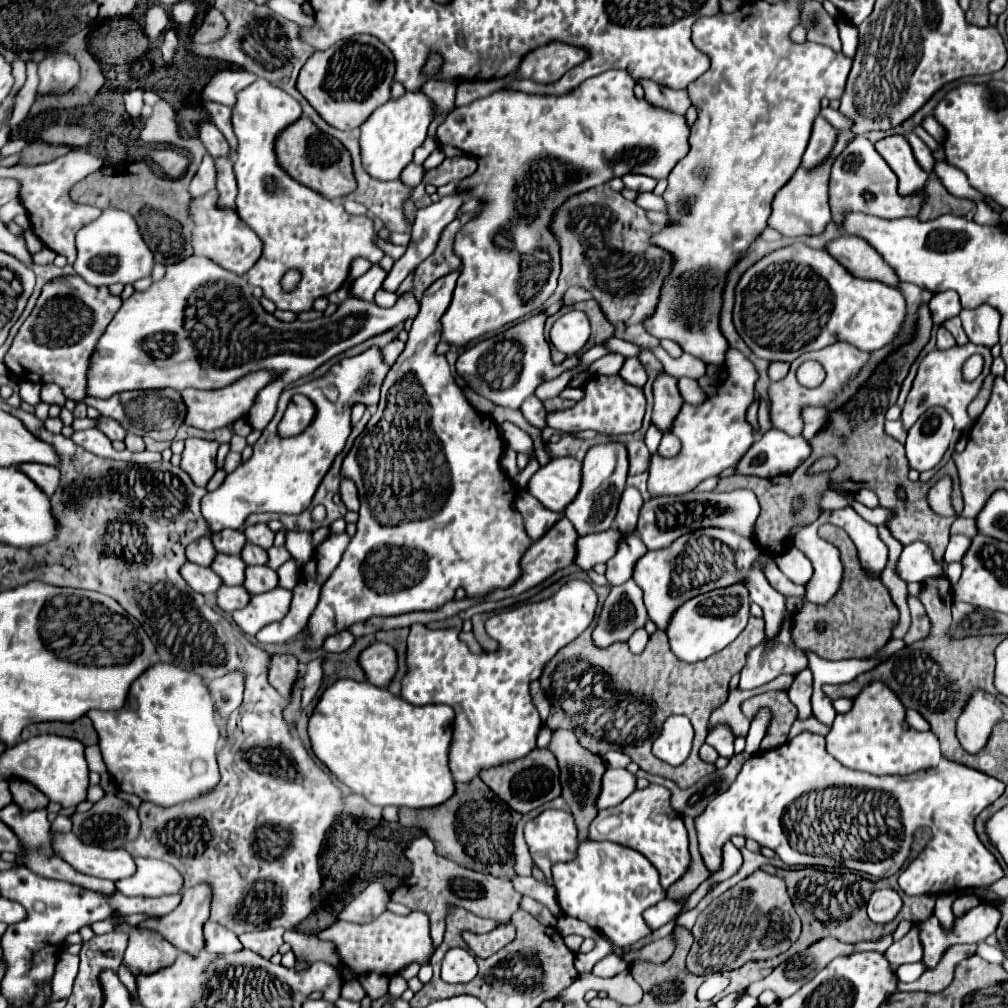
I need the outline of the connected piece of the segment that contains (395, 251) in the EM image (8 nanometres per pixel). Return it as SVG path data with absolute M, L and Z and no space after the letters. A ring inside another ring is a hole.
M378 237L376 239L376 243L378 243L378 246L384 251L384 253L388 254L395 260L398 260L406 251L406 246L393 246L394 244L387 243L381 238Z

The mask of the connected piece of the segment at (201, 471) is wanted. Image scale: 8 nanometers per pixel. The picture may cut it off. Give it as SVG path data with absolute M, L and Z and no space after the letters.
M186 439L180 467L192 477L198 487L206 487L208 479L216 473L216 441L206 439Z

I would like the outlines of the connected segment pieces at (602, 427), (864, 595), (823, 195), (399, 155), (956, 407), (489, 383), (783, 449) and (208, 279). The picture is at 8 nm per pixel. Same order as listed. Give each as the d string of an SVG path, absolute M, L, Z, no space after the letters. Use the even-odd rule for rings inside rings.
M592 375L584 389L584 397L566 411L548 413L548 427L558 431L586 431L592 429L600 435L626 435L642 427L646 397L642 387L626 383L620 375Z
M822 525L820 537L832 543L840 551L840 559L844 565L844 579L840 591L826 605L810 605L804 601L804 607L792 617L794 627L794 643L804 651L812 651L822 659L868 659L874 657L892 637L892 631L898 623L898 607L894 605L890 591L878 577L878 589L874 589L874 579L870 573L860 567L856 547L852 539L834 525ZM818 623L826 627L818 631Z
M850 131L840 133L832 155L820 167L816 167L814 171L806 171L806 169L800 167L794 173L794 177L780 189L780 193L776 195L776 199L772 203L772 215L770 215L770 221L768 221L770 227L780 231L784 237L818 235L820 231L824 231L824 227L832 221L832 213L830 213L830 205L828 205L828 173L830 173L830 165L832 165L832 159L846 147L846 143L852 137L854 135Z
M406 91L398 99L390 99L382 107L378 107L368 121L360 127L360 147L362 147L362 161L364 169L382 181L398 179L402 169L412 161L414 149L420 147L426 139L428 125L432 123L436 115L436 105L430 101L430 97L424 95L424 91Z
M954 345L952 349L948 351L932 351L928 353L922 363L920 363L920 369L918 369L918 375L912 383L912 389L908 393L908 399L906 399L906 405L902 409L902 425L904 425L904 431L908 431L916 419L920 419L920 415L924 411L928 411L928 407L944 407L952 419L954 419L955 429L964 431L966 425L970 423L970 417L968 417L968 411L966 407L970 405L970 401L976 397L978 389L982 387L982 381L984 377L990 373L990 365L992 365L992 355L990 355L990 349L988 347L980 347L980 345L964 345L964 347L958 347ZM972 355L982 355L984 357L984 369L982 373L974 379L974 381L966 381L964 375L962 375L962 365L966 363L966 359L970 359Z
M538 313L498 335L486 337L482 341L478 341L476 345L464 349L456 361L458 375L462 379L466 379L468 387L472 387L478 395L482 395L502 407L520 409L522 401L528 399L542 381L550 381L550 379L558 377L562 371L576 365L576 361L572 361L572 363L568 363L568 361L554 363L552 361L550 343L544 337L544 321L546 321L544 313Z
M770 429L762 435L736 465L740 475L776 477L792 473L812 453L812 445L800 437L788 437L784 431Z
M188 257L182 263L170 265L166 275L152 283L148 291L130 295L120 311L114 315L106 333L100 337L96 353L92 355L90 371L88 371L88 395L106 399L114 393L130 391L130 389L176 389L182 391L186 387L194 389L212 389L226 387L228 383L236 383L242 375L250 375L252 371L280 371L280 379L272 379L264 391L260 391L247 414L247 422L254 429L264 429L274 417L278 397L282 389L300 377L314 373L320 365L330 361L332 357L364 343L366 339L396 329L408 319L414 319L418 311L418 301L412 291L398 295L398 301L390 309L382 309L376 303L368 303L362 299L348 297L334 315L318 317L314 321L294 321L282 323L274 315L266 313L258 299L252 295L246 277L230 273L220 265L212 263L212 259L204 257Z

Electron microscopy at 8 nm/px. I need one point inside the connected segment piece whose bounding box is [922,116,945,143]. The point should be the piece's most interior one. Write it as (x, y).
(930, 124)

